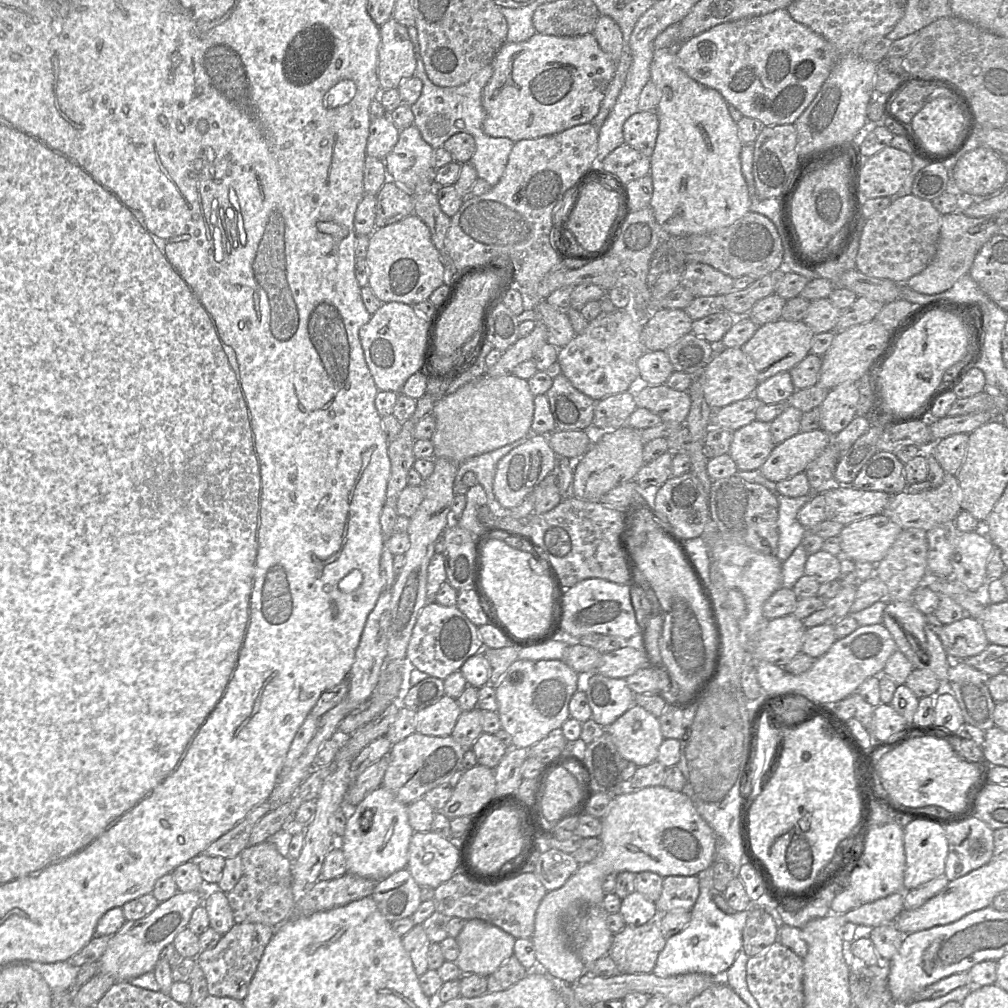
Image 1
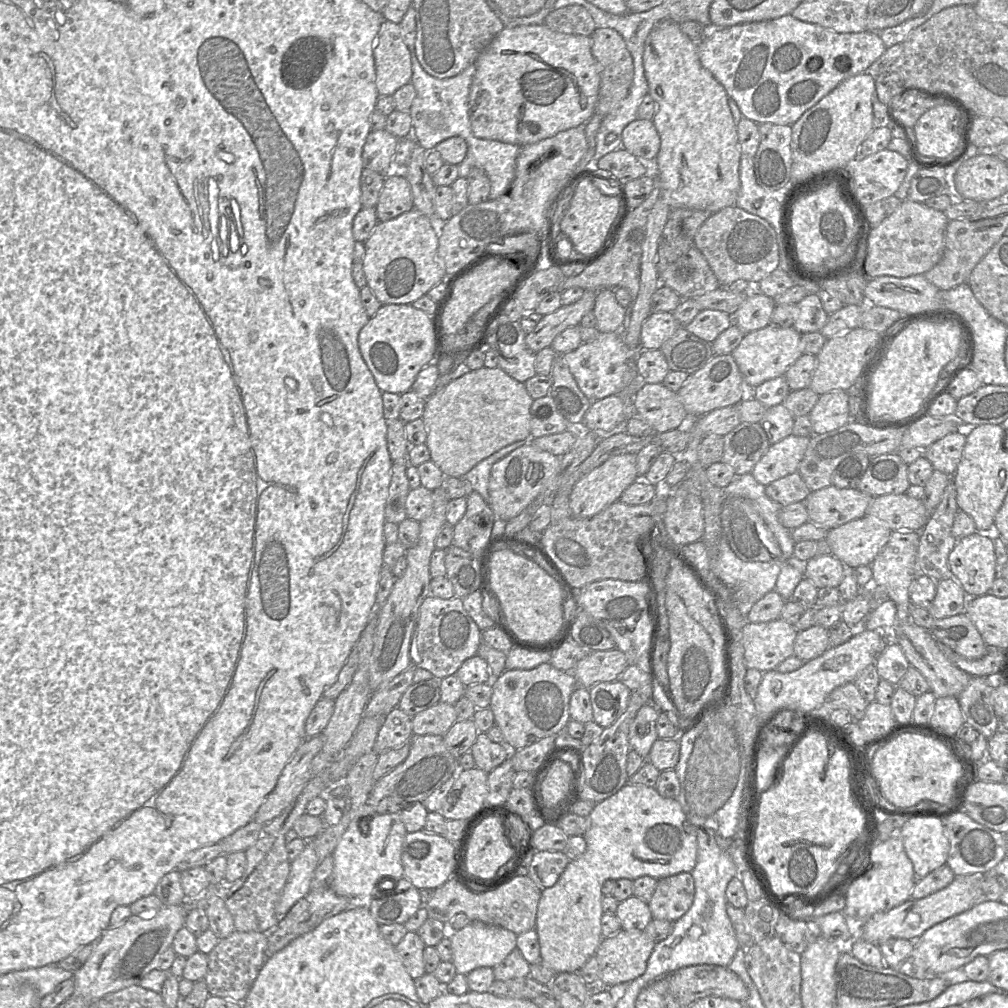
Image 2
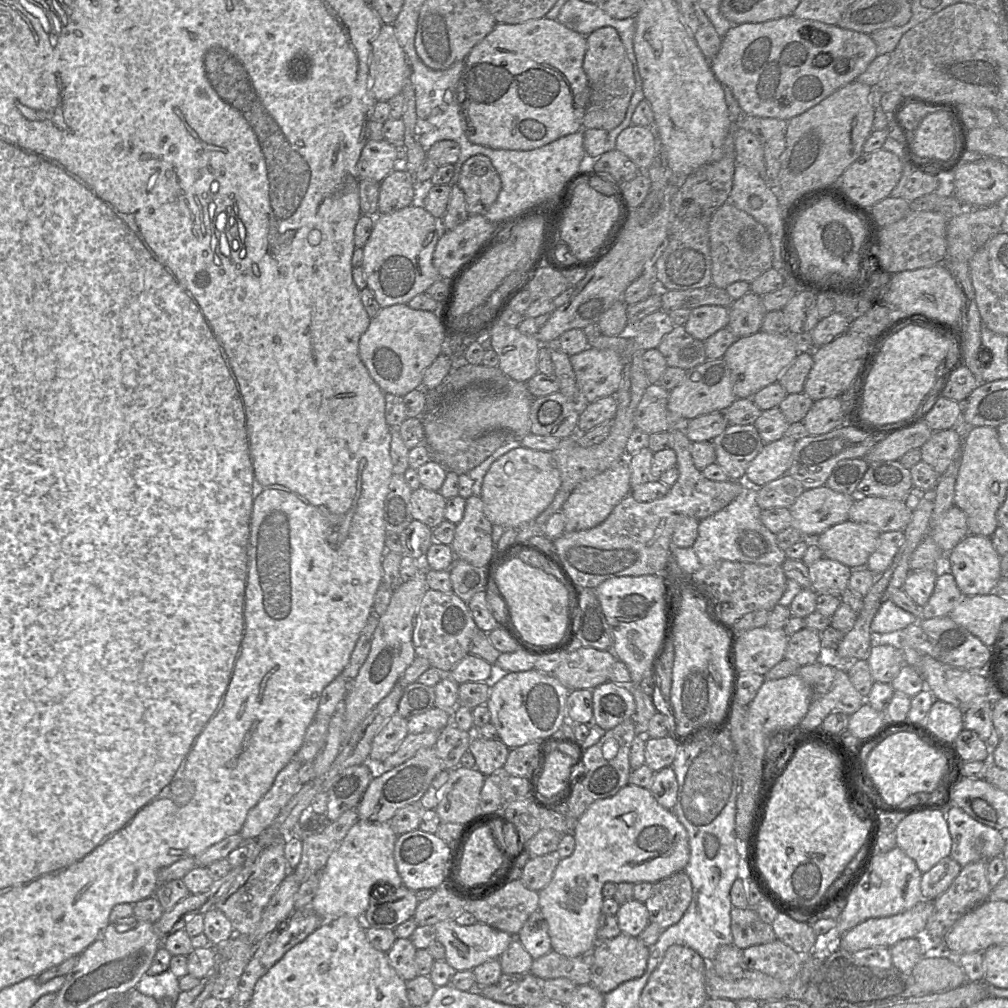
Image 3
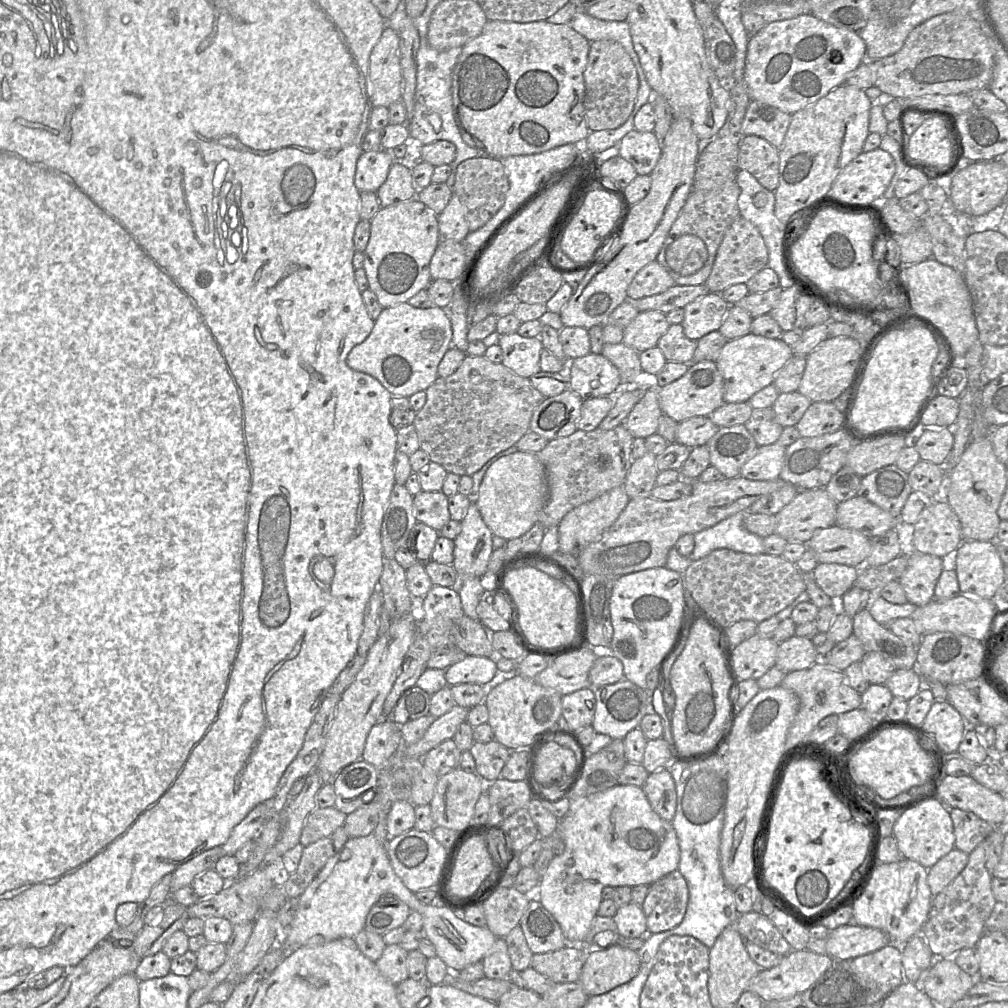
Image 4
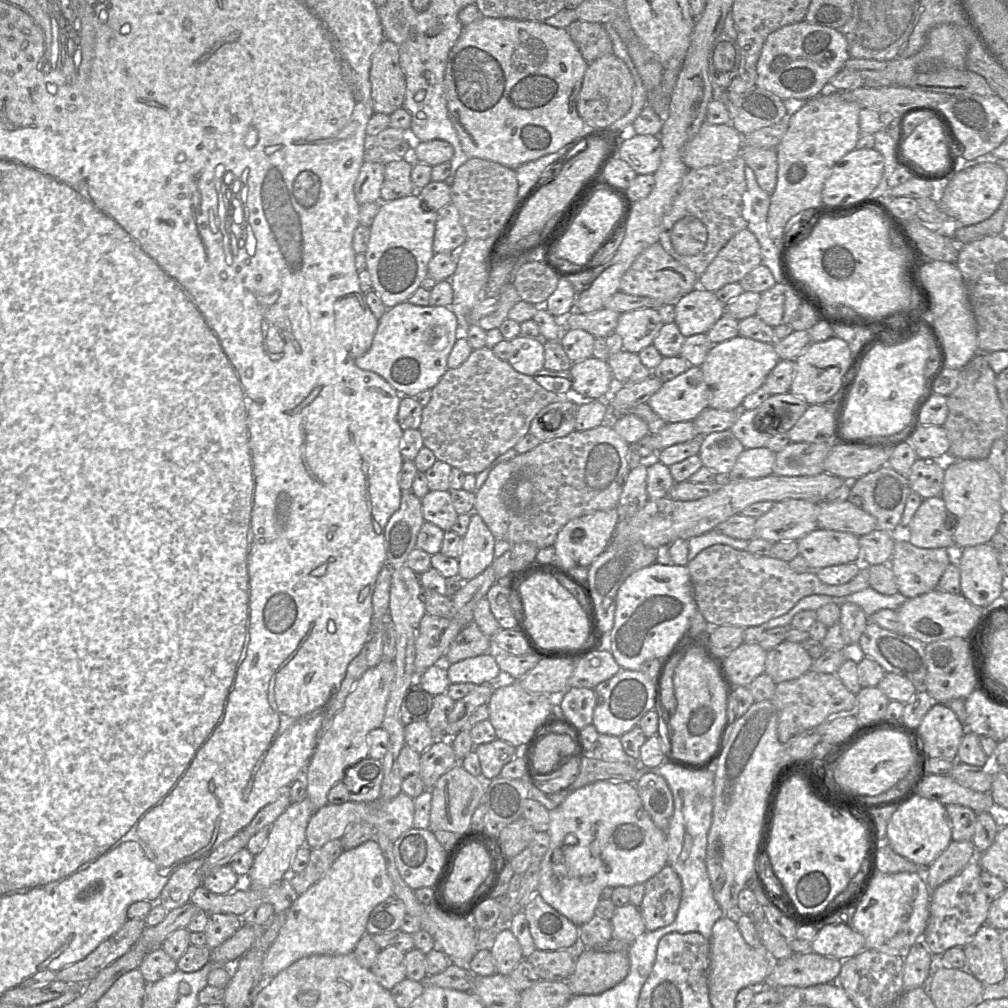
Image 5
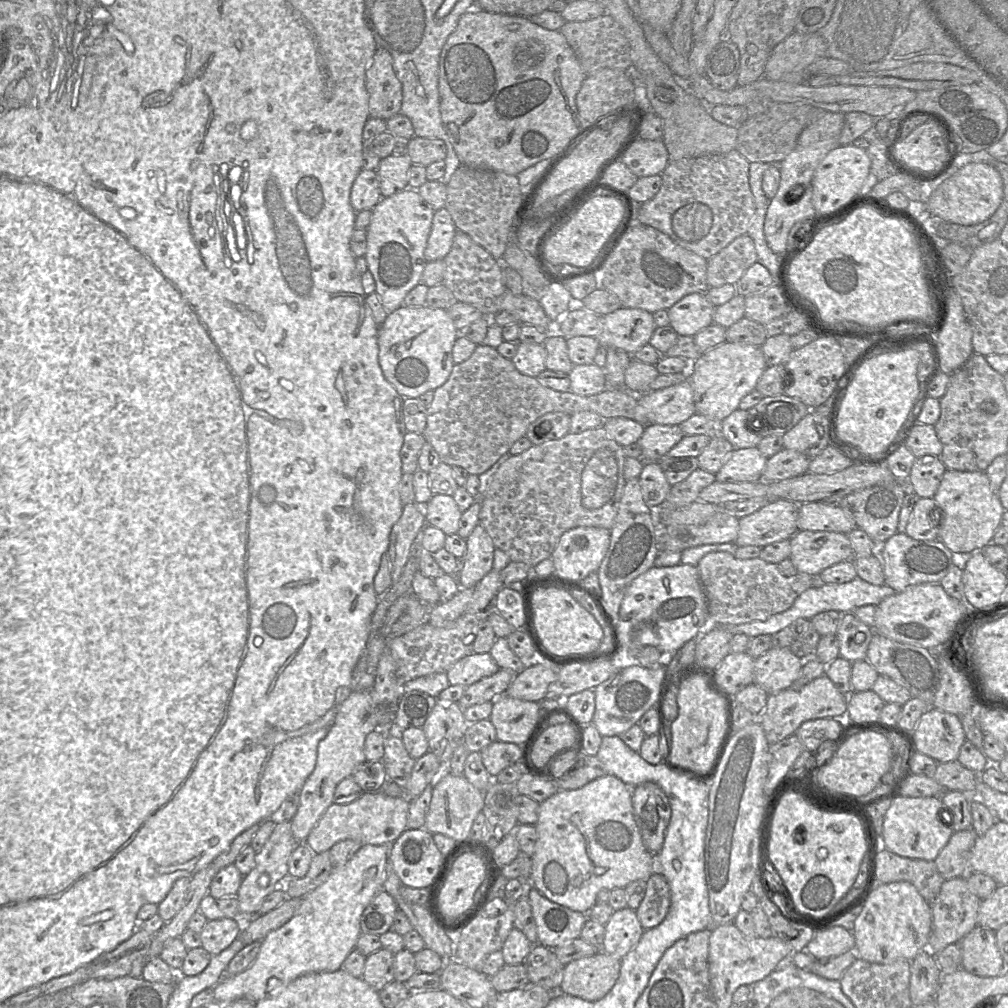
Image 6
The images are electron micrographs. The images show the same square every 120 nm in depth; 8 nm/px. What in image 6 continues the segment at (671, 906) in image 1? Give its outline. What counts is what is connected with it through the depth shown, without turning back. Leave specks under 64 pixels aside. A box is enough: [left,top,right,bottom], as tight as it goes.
[636,867,670,929]

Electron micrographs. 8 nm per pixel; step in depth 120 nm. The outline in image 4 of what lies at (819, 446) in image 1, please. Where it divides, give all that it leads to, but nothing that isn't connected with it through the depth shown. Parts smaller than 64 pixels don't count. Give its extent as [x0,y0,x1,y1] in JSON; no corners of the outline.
[740,443,786,481]

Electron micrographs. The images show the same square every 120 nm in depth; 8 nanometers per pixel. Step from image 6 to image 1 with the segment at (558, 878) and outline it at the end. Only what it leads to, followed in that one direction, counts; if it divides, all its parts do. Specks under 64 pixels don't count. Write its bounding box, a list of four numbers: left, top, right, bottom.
[534,786,715,984]

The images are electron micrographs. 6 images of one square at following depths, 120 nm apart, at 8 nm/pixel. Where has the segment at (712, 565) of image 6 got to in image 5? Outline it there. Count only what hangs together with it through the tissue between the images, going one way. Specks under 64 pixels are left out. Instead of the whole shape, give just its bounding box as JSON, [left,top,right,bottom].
[687,544,869,626]

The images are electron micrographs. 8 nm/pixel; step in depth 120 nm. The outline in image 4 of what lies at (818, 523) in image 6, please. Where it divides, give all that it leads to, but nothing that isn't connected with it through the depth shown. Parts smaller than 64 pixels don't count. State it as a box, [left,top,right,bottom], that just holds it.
[835,496,897,537]

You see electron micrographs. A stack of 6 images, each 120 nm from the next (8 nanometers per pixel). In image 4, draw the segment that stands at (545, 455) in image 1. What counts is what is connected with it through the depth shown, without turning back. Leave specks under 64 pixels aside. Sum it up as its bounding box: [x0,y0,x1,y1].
[476,451,548,540]

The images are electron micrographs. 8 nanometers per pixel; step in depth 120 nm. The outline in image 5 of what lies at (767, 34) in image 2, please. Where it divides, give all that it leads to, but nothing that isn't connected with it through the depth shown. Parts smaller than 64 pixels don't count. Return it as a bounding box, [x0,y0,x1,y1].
[755,21,849,100]

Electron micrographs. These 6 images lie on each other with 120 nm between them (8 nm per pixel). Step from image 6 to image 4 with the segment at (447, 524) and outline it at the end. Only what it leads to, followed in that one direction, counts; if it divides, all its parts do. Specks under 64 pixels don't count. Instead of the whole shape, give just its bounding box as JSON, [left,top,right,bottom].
[413,491,450,531]

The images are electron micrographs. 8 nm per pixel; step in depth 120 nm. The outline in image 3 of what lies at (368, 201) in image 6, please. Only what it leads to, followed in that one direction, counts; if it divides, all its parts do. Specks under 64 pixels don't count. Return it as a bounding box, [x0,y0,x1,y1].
[357,140,395,183]

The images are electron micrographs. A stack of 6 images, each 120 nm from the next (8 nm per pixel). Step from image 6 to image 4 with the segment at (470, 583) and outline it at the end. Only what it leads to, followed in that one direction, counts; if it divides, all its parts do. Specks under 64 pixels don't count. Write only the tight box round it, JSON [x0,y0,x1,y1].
[453,502,493,577]

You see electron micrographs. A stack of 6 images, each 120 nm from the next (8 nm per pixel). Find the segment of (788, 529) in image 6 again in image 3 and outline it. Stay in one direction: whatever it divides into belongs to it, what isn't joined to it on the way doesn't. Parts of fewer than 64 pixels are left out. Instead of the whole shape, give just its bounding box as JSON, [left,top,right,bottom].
[789,485,855,539]

